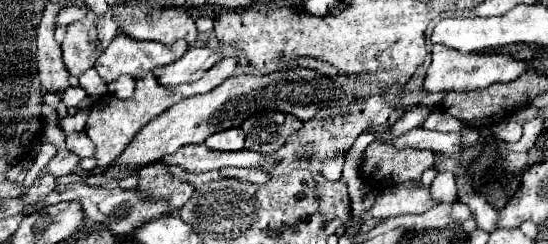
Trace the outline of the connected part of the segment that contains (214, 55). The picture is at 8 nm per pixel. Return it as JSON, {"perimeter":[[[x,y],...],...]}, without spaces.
{"perimeter":[[[197,46],[197,48],[189,48],[181,60],[153,70],[153,74],[165,86],[185,84],[185,82],[199,80],[219,60],[221,60],[219,46]]]}

